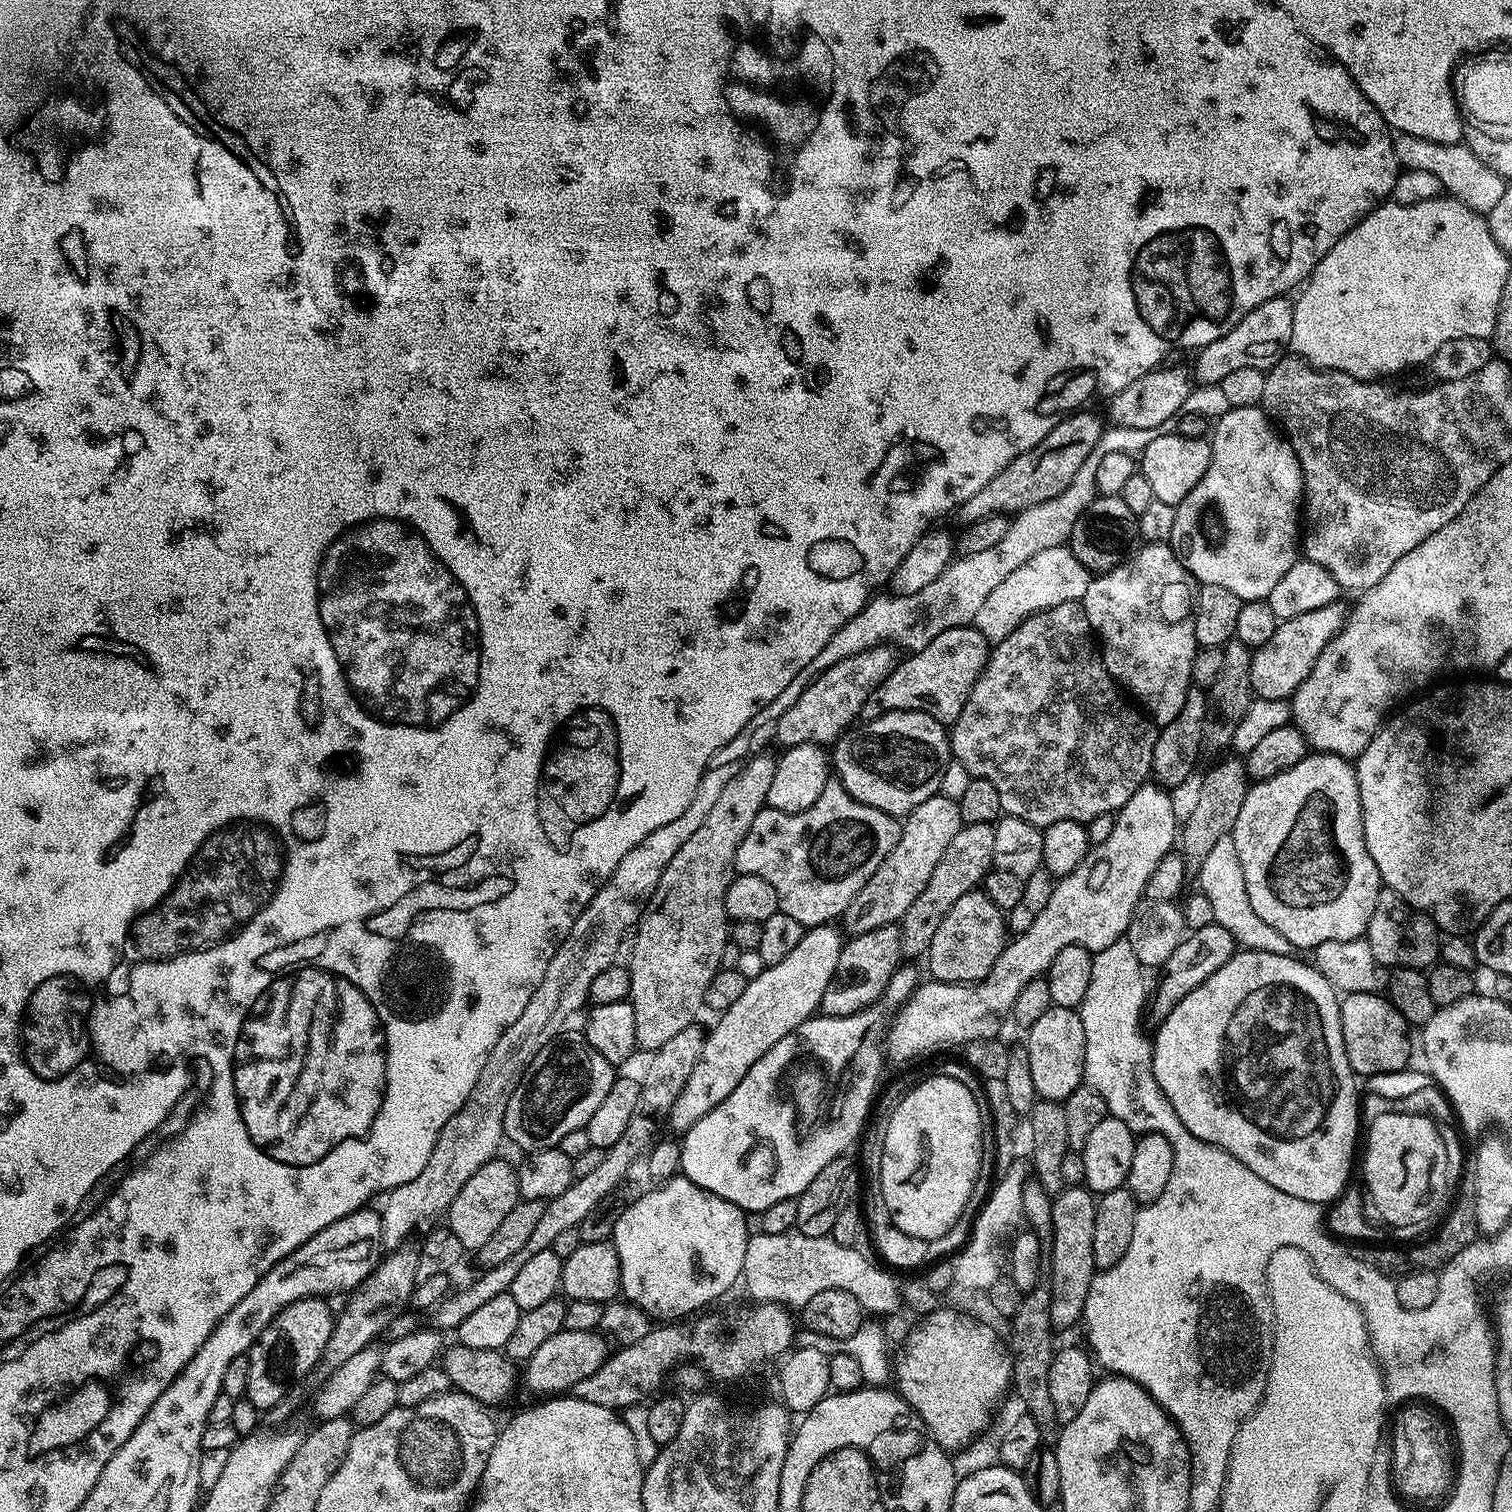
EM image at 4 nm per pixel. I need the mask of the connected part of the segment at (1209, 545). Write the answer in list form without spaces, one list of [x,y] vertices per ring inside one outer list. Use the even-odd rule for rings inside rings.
[[[1263,407],[1229,408],[1228,412],[1224,416],[1219,417],[1214,425],[1216,425],[1216,429],[1213,430],[1212,436],[1210,435],[1210,443],[1212,445],[1210,466],[1206,470],[1204,480],[1198,482],[1198,486],[1194,486],[1194,490],[1190,490],[1190,494],[1186,494],[1186,498],[1182,498],[1180,504],[1175,505],[1176,513],[1174,514],[1174,528],[1170,544],[1176,555],[1184,561],[1184,567],[1187,568],[1188,573],[1200,584],[1226,586],[1226,590],[1230,590],[1230,594],[1234,594],[1242,602],[1246,600],[1262,600],[1267,598],[1270,590],[1274,590],[1278,578],[1282,578],[1282,574],[1286,574],[1286,570],[1290,570],[1290,566],[1294,566],[1294,562],[1298,559],[1298,545],[1302,540],[1304,475],[1300,469],[1298,458],[1290,446],[1290,442],[1281,435],[1277,425],[1273,423]]]

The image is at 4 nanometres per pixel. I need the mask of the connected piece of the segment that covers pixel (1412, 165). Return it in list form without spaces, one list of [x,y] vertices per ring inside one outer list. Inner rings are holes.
[[[1397,135],[1394,140],[1396,146],[1396,163],[1401,169],[1409,168],[1412,172],[1425,172],[1433,176],[1447,195],[1453,200],[1462,202],[1470,210],[1486,214],[1494,210],[1494,205],[1502,199],[1506,187],[1504,177],[1498,175],[1490,166],[1486,166],[1478,154],[1469,150],[1467,144],[1439,144],[1413,136]]]

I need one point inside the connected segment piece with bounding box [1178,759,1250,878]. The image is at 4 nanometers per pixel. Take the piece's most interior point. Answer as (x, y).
(1222, 790)

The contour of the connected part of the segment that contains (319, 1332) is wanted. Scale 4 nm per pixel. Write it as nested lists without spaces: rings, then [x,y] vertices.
[[[307,1296],[286,1306],[262,1330],[260,1339],[247,1352],[250,1362],[250,1382],[246,1399],[261,1410],[273,1408],[304,1375],[315,1368],[325,1355],[326,1342],[330,1342],[334,1308],[327,1299]]]

